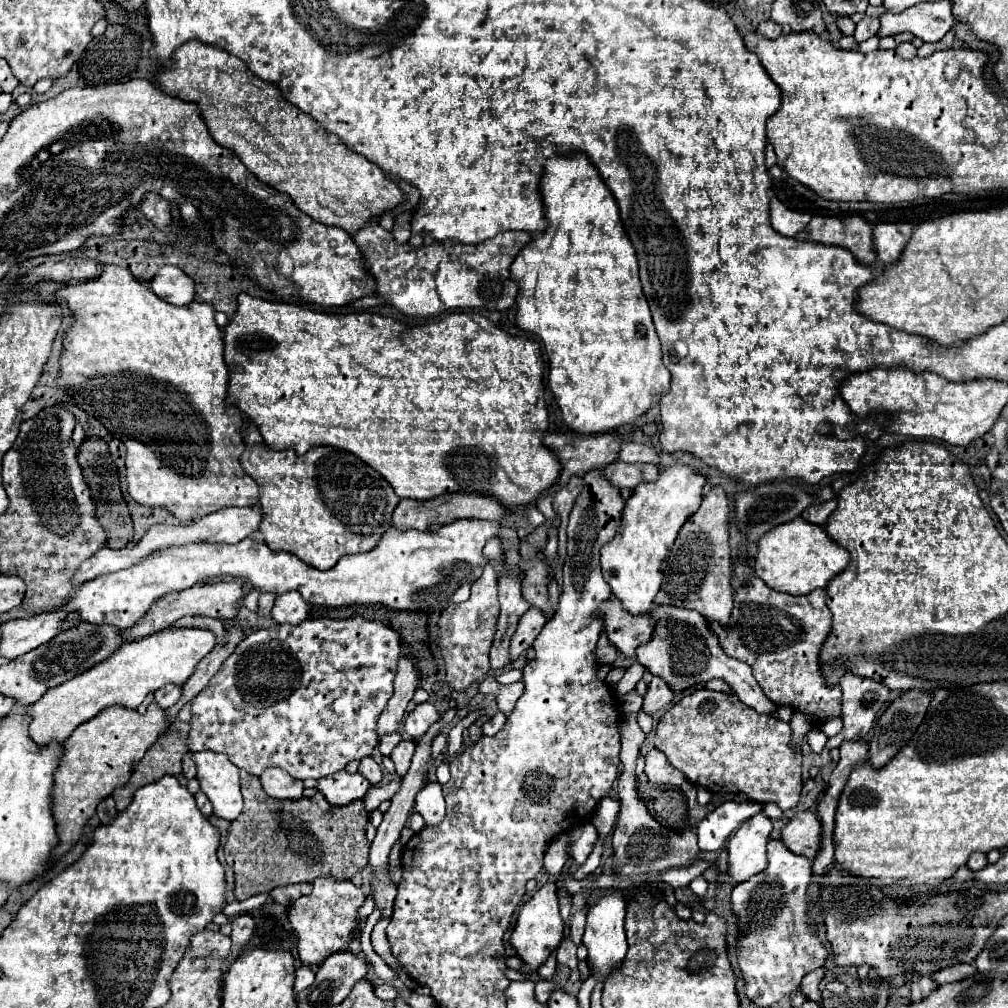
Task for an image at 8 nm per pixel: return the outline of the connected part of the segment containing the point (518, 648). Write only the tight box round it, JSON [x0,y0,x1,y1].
[509,608,547,662]

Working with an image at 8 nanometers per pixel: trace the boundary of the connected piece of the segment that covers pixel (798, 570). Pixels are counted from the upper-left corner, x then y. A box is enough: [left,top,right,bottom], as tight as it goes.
[755,518,851,596]

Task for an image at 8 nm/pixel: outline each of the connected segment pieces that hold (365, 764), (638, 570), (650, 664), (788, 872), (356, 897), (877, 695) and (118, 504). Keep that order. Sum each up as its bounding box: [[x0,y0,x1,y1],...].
[[359,758,383,784],[601,464,705,614],[637,606,777,716],[731,840,827,1006],[289,878,365,966],[825,672,889,748],[77,436,133,548]]

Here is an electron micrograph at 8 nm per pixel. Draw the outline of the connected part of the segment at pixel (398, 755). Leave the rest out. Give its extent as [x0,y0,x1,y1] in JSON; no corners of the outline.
[391,740,415,776]

